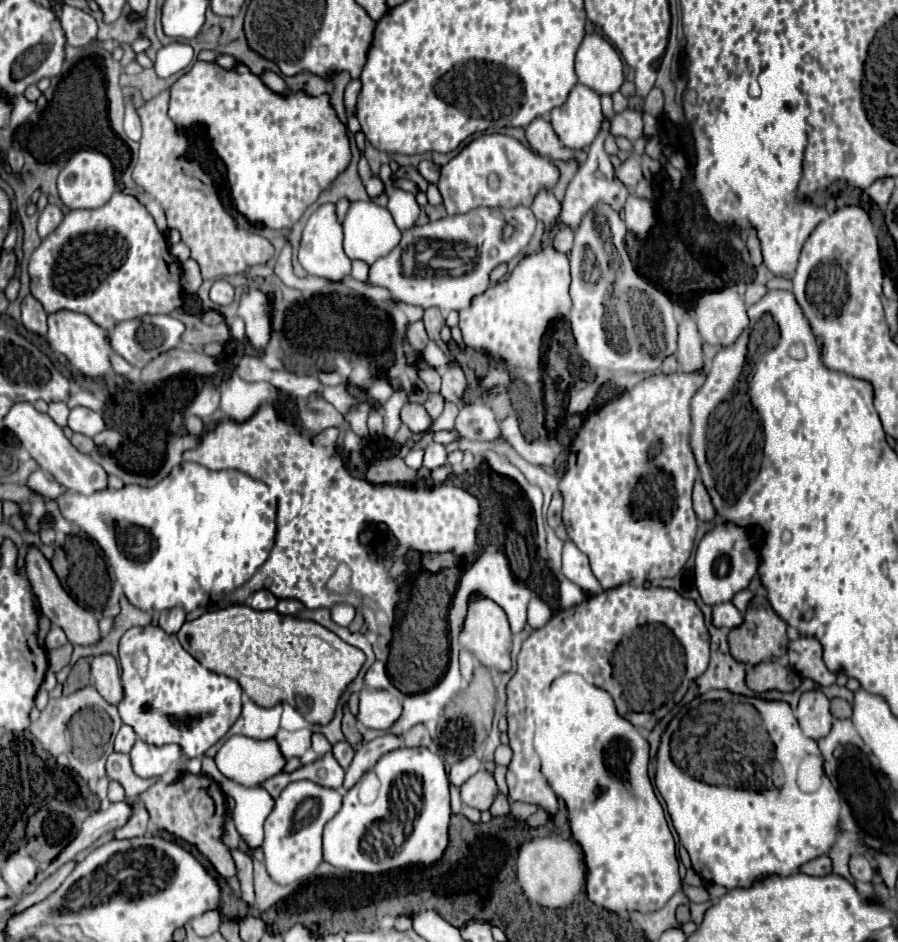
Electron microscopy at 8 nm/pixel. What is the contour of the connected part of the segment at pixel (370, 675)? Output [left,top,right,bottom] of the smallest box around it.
[364,661,392,689]

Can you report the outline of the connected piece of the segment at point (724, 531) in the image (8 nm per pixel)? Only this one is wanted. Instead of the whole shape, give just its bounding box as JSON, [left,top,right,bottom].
[694,523,758,605]

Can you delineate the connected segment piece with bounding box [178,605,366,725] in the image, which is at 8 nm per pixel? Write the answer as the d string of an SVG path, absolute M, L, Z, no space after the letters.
M232 605L226 609L206 611L202 617L186 621L178 633L178 639L184 649L188 649L188 653L192 653L192 657L196 657L204 667L236 679L244 693L258 705L290 703L312 725L328 725L334 719L340 697L356 679L366 661L366 655L358 647L344 643L336 633L322 627L320 623L284 617L276 611L256 611L248 605Z

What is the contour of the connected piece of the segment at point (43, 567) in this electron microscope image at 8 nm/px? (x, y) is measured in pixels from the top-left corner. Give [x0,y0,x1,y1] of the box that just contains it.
[26,547,100,645]

